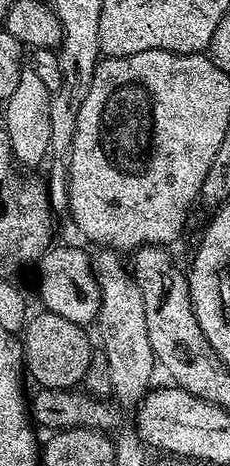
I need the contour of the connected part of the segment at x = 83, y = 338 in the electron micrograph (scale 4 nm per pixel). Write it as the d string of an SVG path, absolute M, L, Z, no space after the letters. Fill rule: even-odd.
M46 310L33 314L25 323L21 337L21 352L26 371L37 382L40 389L74 389L85 376L91 364L91 342L88 331L73 321L64 320L57 313Z

